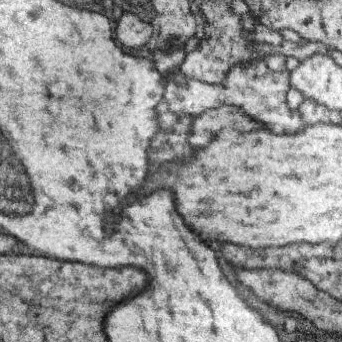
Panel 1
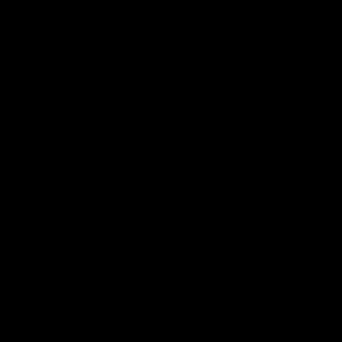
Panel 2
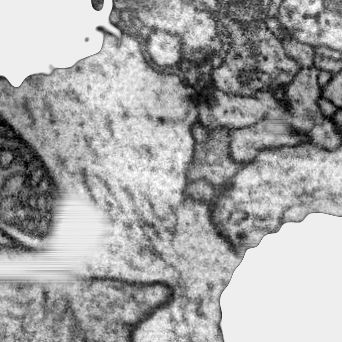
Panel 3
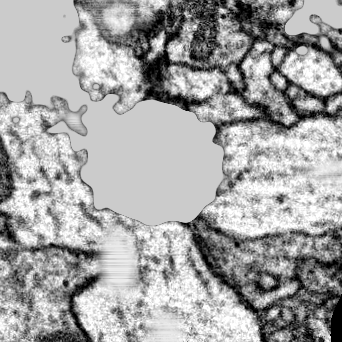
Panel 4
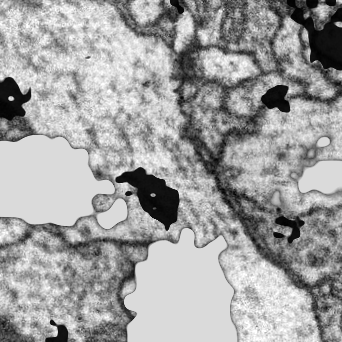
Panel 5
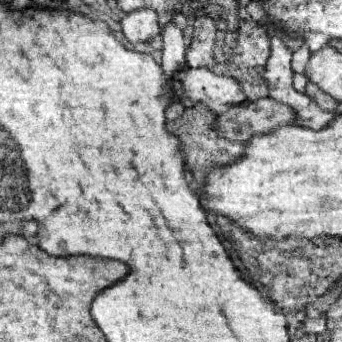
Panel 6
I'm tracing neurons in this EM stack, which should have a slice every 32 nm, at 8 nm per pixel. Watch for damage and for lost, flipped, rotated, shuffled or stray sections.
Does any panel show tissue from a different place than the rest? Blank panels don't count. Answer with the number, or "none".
none

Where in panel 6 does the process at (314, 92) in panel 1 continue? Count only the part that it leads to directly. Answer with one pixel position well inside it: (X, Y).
(341, 78)

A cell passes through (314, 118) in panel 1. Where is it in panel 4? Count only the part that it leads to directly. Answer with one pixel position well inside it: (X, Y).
(302, 103)

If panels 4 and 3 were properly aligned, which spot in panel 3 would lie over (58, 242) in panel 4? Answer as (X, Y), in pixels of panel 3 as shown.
(112, 272)

